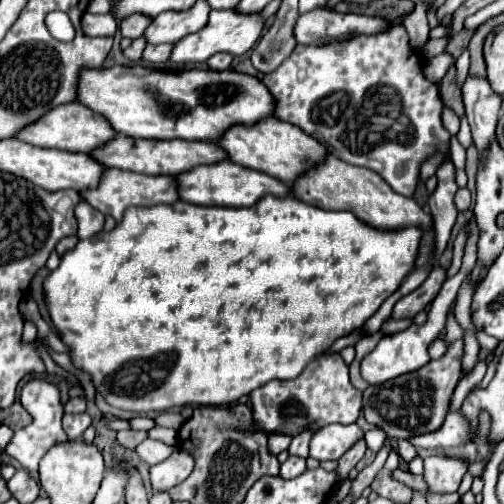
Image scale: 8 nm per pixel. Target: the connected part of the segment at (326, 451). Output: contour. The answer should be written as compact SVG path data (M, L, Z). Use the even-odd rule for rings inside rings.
M326 425L312 435L310 441L310 457L318 461L336 461L340 459L356 441L364 437L364 431L354 425Z

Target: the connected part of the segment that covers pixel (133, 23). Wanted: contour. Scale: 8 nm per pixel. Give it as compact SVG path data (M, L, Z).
M134 13L134 15L130 15L130 17L126 17L126 19L122 21L120 31L122 31L124 37L136 39L136 37L140 37L140 35L146 31L146 27L148 27L150 23L152 23L152 17L146 17L146 15L142 15L142 13Z

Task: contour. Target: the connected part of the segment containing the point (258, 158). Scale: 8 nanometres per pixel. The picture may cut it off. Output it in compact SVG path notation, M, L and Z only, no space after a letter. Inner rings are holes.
M266 117L256 125L234 125L220 137L218 147L226 149L230 161L242 167L262 171L284 183L292 183L294 177L298 177L298 173L304 173L306 169L310 169L310 165L322 161L322 157L326 155L326 149L322 149L322 145L318 145L314 137L306 137L302 129L278 121L276 117Z

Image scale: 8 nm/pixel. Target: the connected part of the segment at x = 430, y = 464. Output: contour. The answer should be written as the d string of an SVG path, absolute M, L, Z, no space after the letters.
M432 455L424 459L424 479L434 493L454 493L460 487L468 461L462 457Z

